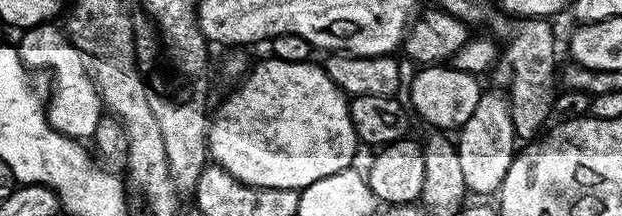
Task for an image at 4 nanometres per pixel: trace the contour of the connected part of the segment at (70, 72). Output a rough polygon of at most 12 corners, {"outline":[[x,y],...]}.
{"outline":[[57,25],[34,27],[16,49],[53,74],[49,124],[92,140],[101,92],[80,49]]}

